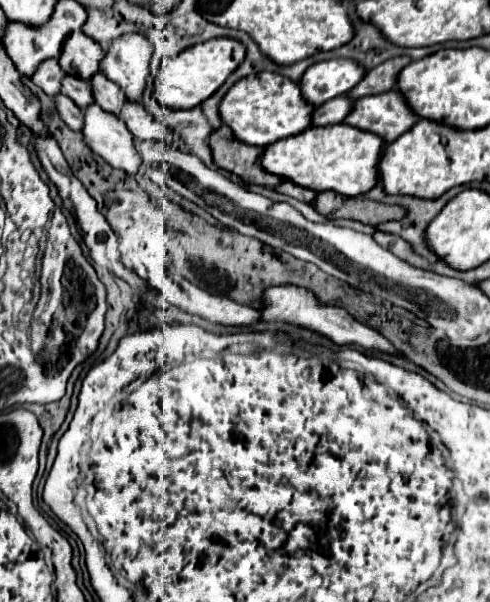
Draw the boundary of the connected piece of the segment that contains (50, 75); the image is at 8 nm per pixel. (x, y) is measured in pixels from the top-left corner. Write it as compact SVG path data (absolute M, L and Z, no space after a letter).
M47 58L43 60L35 74L31 76L31 80L47 94L47 96L53 96L53 94L59 94L59 88L61 88L61 76L63 76L63 70L61 66L57 66L57 60L55 58Z

